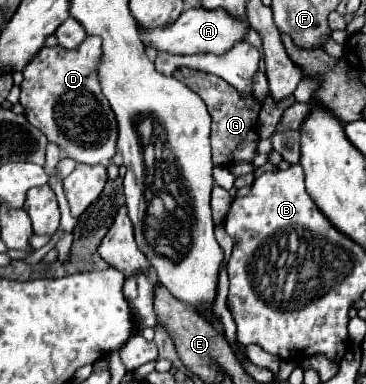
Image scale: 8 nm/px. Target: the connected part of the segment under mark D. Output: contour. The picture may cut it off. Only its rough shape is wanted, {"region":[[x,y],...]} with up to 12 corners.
{"region":[[101,38],[43,48],[25,118],[75,162],[109,164],[117,120]]}

